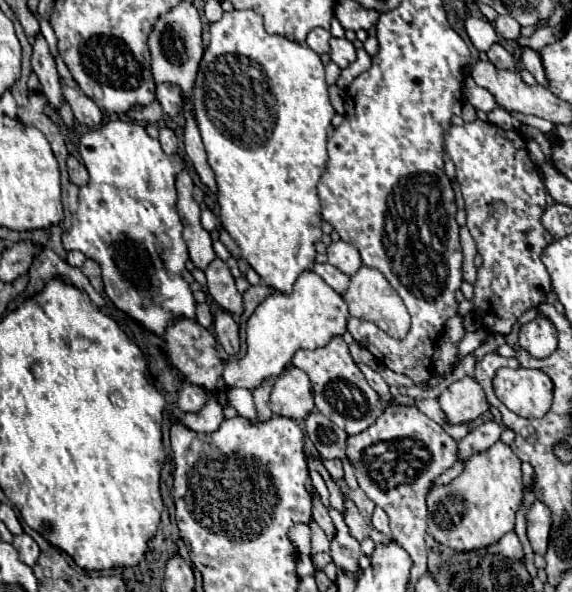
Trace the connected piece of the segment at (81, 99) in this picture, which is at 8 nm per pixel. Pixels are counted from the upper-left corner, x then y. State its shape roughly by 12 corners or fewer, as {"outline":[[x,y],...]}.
{"outline":[[65,83],[65,101],[79,123],[99,127],[101,109]]}

